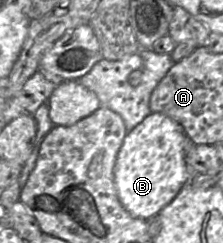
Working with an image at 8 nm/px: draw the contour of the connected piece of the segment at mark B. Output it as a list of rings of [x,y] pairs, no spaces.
[[[151,113],[127,132],[118,151],[114,180],[123,207],[134,217],[149,219],[179,193],[188,182],[182,126],[162,113]]]

